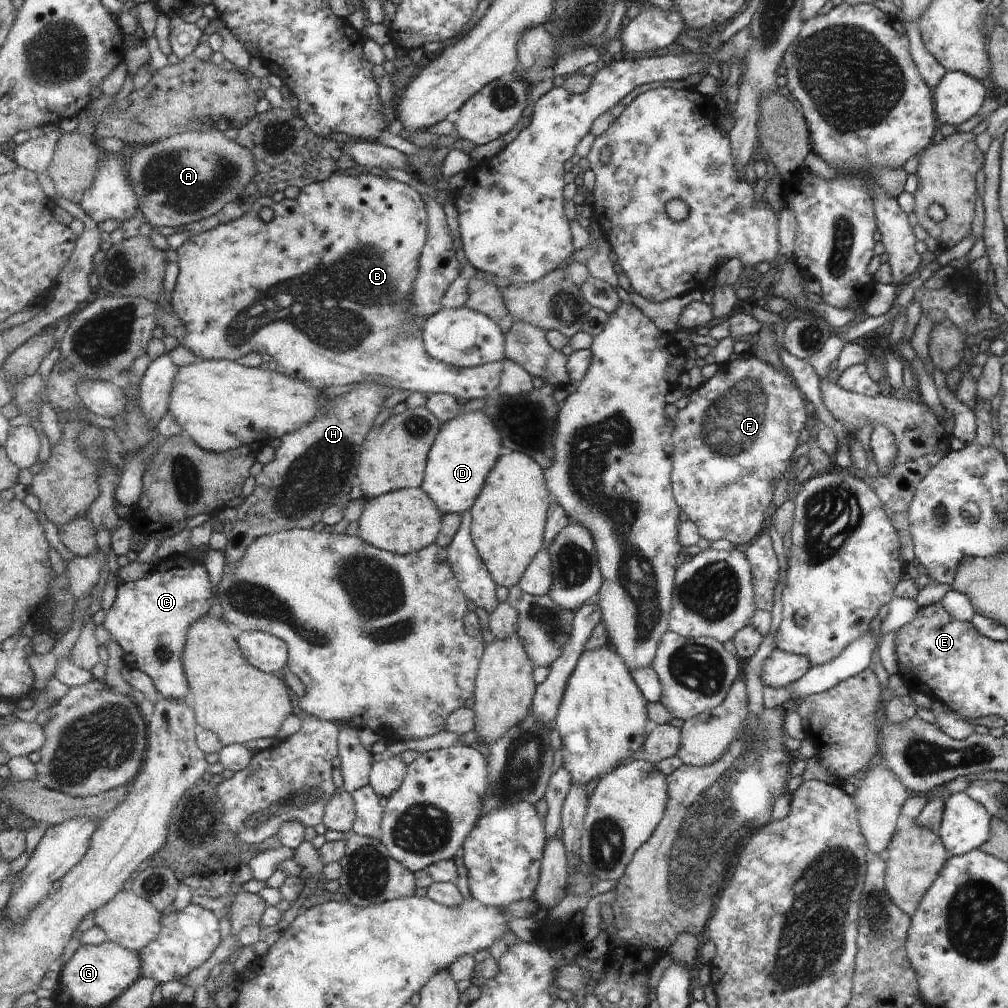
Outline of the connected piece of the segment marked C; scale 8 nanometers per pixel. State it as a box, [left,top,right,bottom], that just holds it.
[104,554,216,701]

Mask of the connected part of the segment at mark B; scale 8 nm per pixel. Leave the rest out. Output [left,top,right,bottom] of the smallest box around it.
[171,172,504,400]

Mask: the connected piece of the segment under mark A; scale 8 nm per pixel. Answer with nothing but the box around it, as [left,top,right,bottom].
[127,130,257,228]

